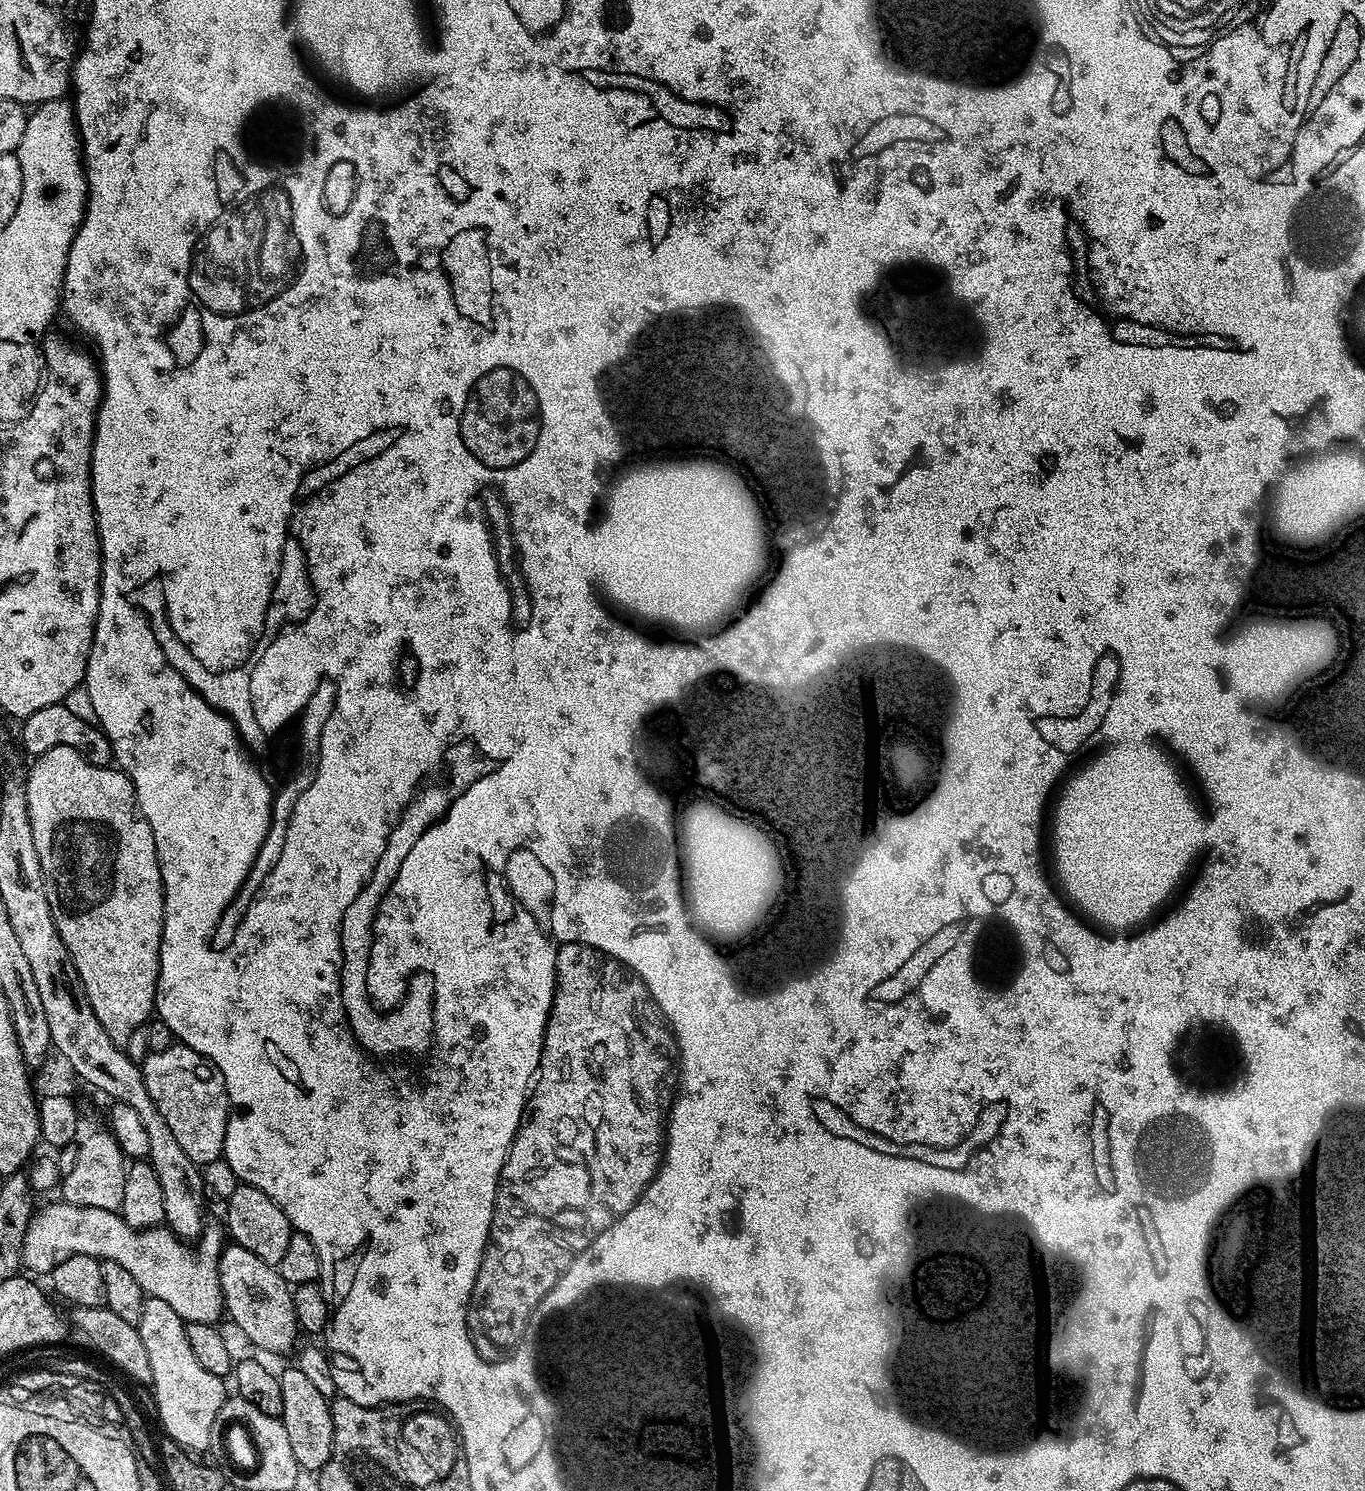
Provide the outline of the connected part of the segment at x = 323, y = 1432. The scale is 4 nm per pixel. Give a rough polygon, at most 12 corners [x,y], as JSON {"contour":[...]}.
{"contour":[[298,1367],[279,1373],[294,1458],[319,1473],[334,1442],[332,1405]]}

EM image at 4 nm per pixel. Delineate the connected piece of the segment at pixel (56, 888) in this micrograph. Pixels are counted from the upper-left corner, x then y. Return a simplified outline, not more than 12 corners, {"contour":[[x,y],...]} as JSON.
{"contour":[[115,766],[24,780],[54,926],[102,1030],[154,1012],[164,887]]}

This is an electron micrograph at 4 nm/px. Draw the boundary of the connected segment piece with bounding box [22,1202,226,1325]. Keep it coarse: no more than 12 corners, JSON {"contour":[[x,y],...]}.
{"contour":[[63,1202],[33,1211],[29,1273],[86,1254],[118,1266],[185,1324],[225,1315],[220,1252],[167,1226]]}

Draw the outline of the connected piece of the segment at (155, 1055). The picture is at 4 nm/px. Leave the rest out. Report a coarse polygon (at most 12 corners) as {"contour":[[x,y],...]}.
{"contour":[[179,1042],[142,1061],[186,1158],[224,1154],[226,1082]]}

